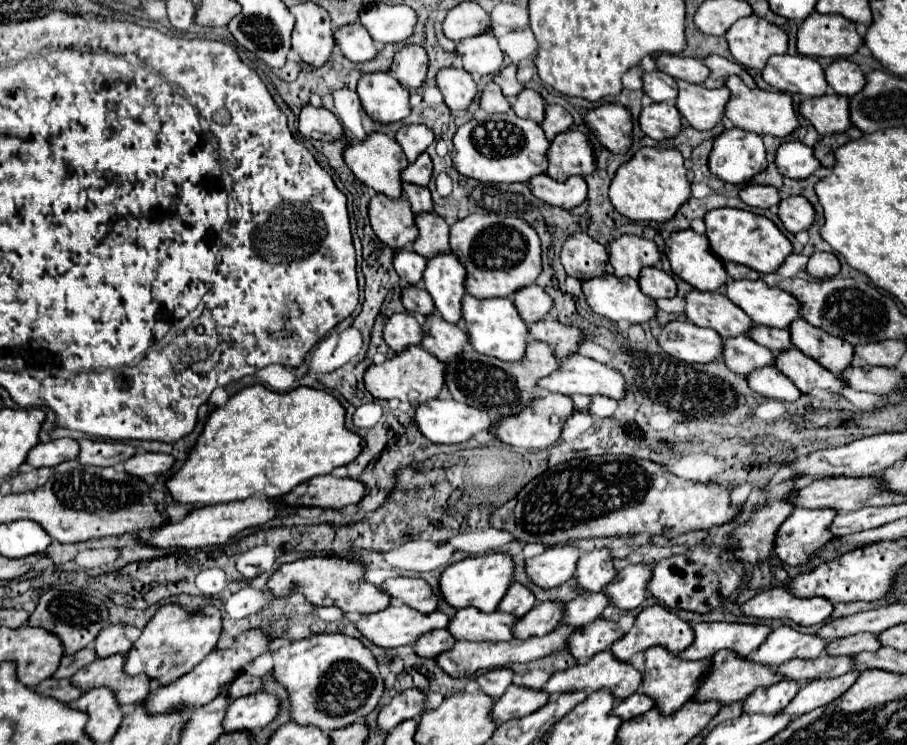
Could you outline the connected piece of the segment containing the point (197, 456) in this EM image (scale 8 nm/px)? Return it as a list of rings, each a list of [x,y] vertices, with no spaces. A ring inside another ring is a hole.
[[[262,384],[248,386],[210,414],[186,464],[168,480],[166,486],[172,498],[184,504],[222,504],[228,502],[222,498],[246,500],[254,494],[286,496],[298,484],[320,474],[330,474],[334,468],[350,464],[362,452],[366,440],[350,432],[344,418],[344,406],[324,390],[300,386],[290,392],[274,392]]]

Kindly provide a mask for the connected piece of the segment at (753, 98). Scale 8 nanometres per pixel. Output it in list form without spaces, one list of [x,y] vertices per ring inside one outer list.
[[[730,76],[730,80],[726,82],[726,86],[730,88],[732,92],[732,98],[730,102],[726,104],[726,112],[724,116],[738,128],[742,130],[750,130],[754,134],[772,134],[772,136],[778,136],[778,138],[786,138],[790,136],[792,132],[798,130],[798,118],[796,118],[796,112],[794,112],[794,106],[792,106],[792,96],[790,94],[784,94],[784,92],[770,92],[770,90],[760,90],[760,88],[748,88],[740,76]]]

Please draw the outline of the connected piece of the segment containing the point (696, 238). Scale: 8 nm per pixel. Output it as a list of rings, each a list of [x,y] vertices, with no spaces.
[[[694,230],[672,232],[666,240],[666,254],[672,272],[702,292],[720,290],[728,280],[722,260],[710,252],[708,238]]]

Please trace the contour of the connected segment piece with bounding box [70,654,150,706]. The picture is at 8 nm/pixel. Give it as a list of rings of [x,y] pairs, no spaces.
[[[120,654],[102,658],[102,660],[96,658],[92,664],[78,670],[70,678],[70,684],[80,688],[82,692],[104,686],[114,692],[120,706],[140,704],[150,692],[150,688],[148,688],[150,678],[146,678],[142,674],[128,676],[124,672],[124,656],[120,656]]]

